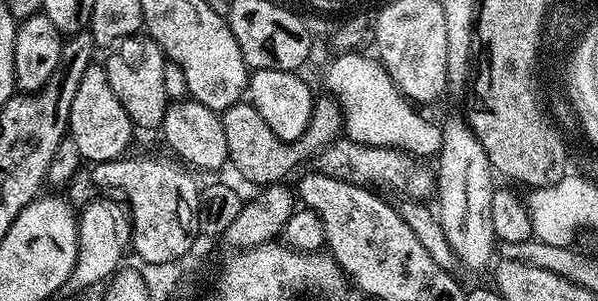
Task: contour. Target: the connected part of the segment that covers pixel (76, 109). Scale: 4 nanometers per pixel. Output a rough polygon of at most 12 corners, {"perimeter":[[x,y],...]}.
{"perimeter":[[105,67],[84,71],[69,139],[83,161],[125,157],[136,129]]}

